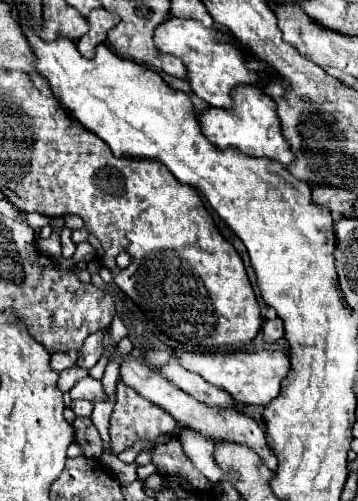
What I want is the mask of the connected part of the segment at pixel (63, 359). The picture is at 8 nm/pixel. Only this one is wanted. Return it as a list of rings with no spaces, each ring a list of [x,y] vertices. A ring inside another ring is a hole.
[[[67,351],[67,353],[53,353],[51,355],[51,369],[53,371],[63,371],[73,367],[77,361],[77,351]]]

